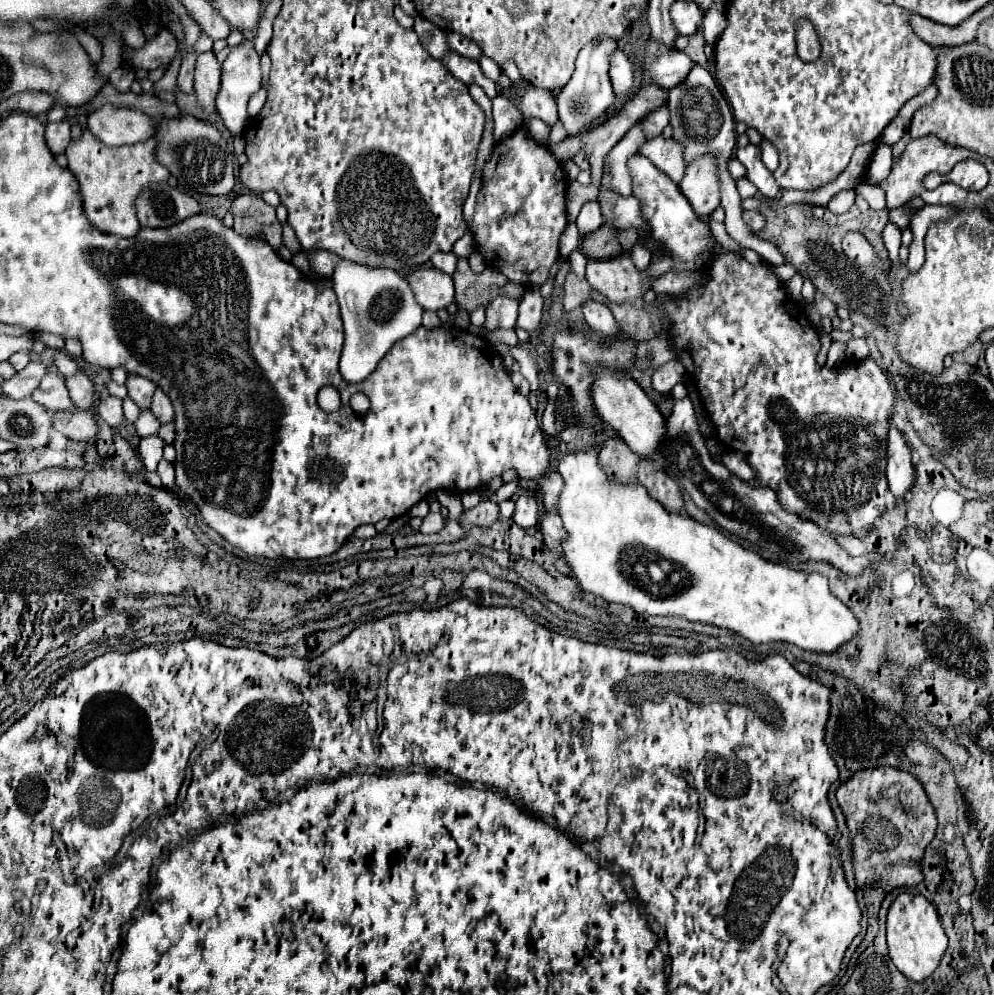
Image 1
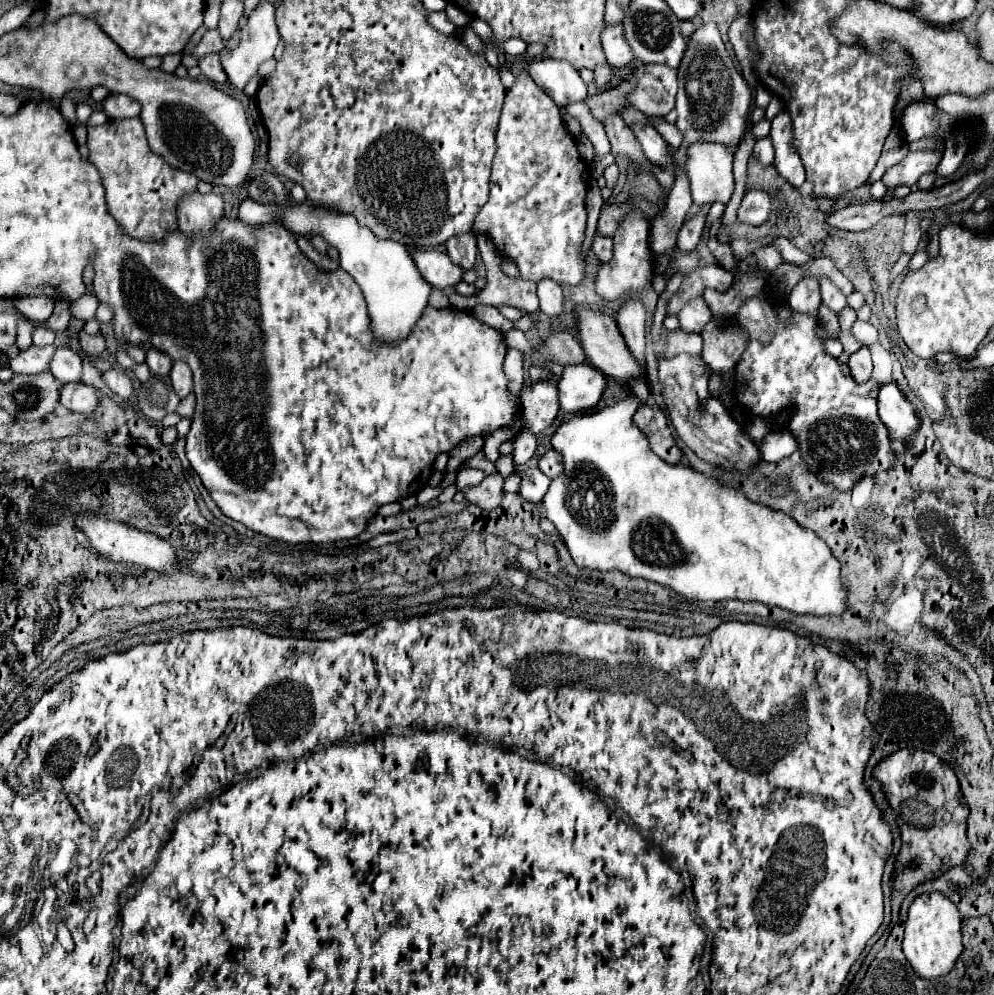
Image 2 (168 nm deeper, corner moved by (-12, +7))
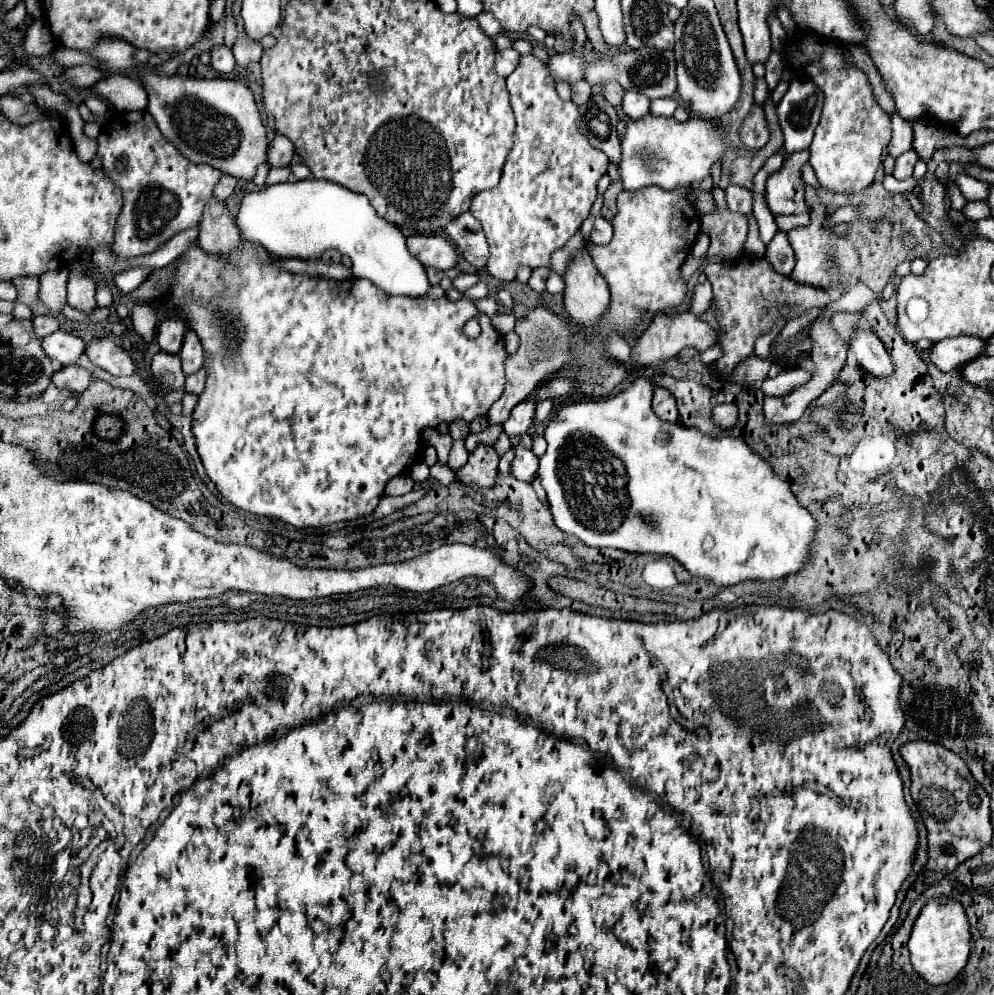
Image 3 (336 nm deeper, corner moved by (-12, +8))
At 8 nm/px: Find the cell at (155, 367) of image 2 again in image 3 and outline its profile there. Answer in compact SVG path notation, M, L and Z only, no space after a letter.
M175 315L165 317L163 323L159 325L159 331L157 331L157 341L159 341L161 351L179 353L185 331L187 331L187 325L183 319L177 319Z

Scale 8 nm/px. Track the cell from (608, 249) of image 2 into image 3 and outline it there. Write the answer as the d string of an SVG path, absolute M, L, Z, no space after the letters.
M597 217L589 239L591 239L591 243L595 243L595 245L605 245L605 243L609 243L609 239L613 239L611 221L607 221L605 217Z

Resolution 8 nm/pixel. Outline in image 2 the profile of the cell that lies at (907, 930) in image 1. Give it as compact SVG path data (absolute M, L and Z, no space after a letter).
M941 892L921 894L913 900L909 908L909 916L905 922L905 938L903 938L903 952L911 964L911 968L921 978L937 978L947 974L959 954L963 952L961 946L961 916L955 904Z

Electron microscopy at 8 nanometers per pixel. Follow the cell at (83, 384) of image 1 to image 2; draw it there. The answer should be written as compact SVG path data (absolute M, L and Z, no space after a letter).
M97 334L97 336L81 336L79 344L81 344L81 350L91 358L97 358L97 356L101 356L105 352L105 340L103 340L101 334Z

